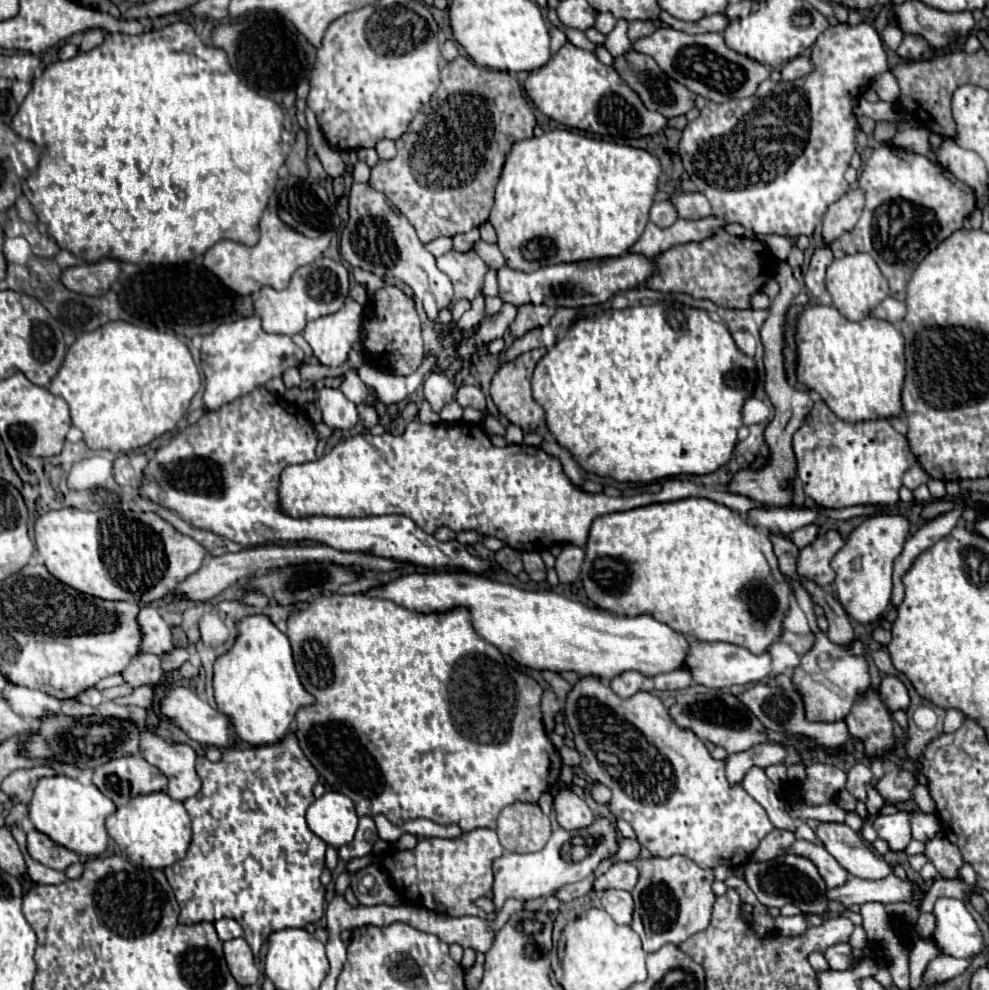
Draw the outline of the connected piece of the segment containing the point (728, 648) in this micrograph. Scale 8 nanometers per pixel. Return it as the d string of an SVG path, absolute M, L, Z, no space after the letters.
M692 642L690 650L686 652L686 670L692 674L696 684L708 688L726 688L732 684L750 684L760 682L764 676L772 672L770 668L770 654L754 656L746 648L726 644L726 642Z

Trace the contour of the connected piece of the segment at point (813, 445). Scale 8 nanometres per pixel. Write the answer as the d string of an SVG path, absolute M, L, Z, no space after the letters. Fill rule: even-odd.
M818 400L808 414L804 426L794 434L794 454L796 454L796 474L804 484L806 496L810 496L822 508L848 508L858 504L878 504L878 506L894 506L900 496L898 490L902 486L902 476L916 464L914 454L908 448L908 442L902 434L898 434L886 418L864 420L864 422L846 422L834 416L834 412Z

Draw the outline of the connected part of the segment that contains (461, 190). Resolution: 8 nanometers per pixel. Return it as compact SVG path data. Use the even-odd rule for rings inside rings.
M458 56L442 68L440 90L430 100L430 114L420 114L412 126L396 140L398 154L392 160L378 160L372 168L370 186L386 194L392 204L416 228L418 238L428 244L440 236L452 238L460 232L470 232L488 220L494 188L500 178L506 154L516 140L532 136L536 118L532 106L522 96L520 84L514 76L500 70L490 70L474 64L466 56Z

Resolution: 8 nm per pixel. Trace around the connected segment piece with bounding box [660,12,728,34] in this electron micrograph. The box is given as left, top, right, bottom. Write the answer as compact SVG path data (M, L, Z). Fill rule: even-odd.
M668 12L660 14L660 20L668 26L672 26L674 30L682 30L686 34L704 34L704 32L722 32L728 26L728 20L724 14L714 14L714 16L706 16L700 18L696 22L682 22L676 20L674 16L670 16Z

